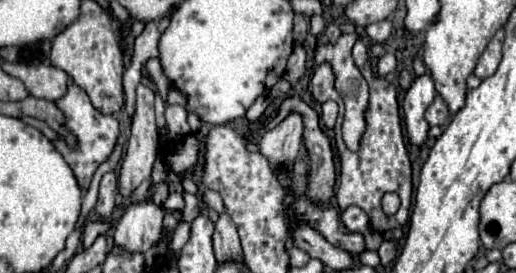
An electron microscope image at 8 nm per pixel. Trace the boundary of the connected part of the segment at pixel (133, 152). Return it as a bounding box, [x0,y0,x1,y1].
[119,84,159,196]

